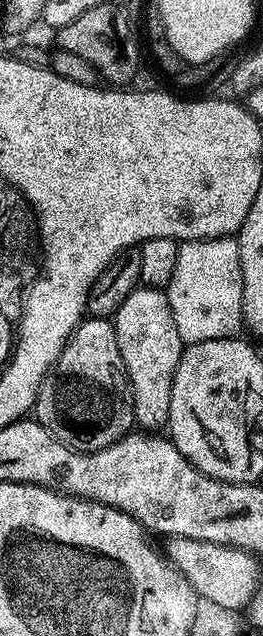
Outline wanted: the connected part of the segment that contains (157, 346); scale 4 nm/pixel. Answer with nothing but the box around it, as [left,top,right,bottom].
[112,286,184,432]

